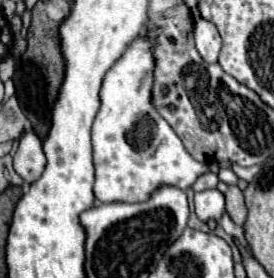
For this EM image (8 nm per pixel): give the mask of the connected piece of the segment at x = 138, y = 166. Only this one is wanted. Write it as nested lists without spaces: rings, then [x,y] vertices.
[[[144,30],[128,44],[122,58],[104,76],[100,90],[102,106],[92,126],[94,168],[96,168],[94,196],[98,202],[146,202],[156,190],[160,190],[160,186],[176,186],[180,190],[186,190],[196,182],[198,176],[208,172],[208,166],[194,160],[188,154],[178,134],[152,106],[152,74],[156,68],[154,50],[156,50],[156,38],[148,30]]]

